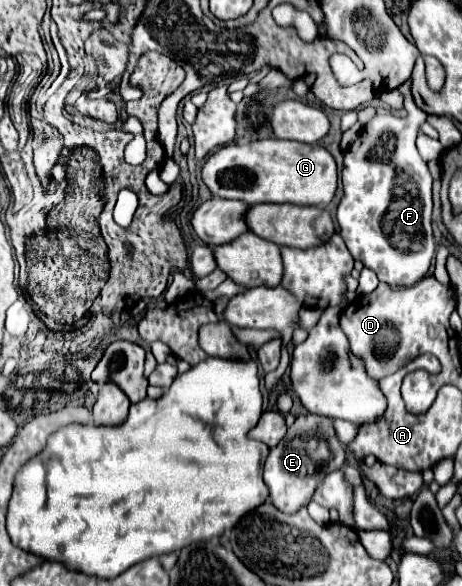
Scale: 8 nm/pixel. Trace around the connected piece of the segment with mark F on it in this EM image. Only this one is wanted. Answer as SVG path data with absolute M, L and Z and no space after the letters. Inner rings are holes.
M405 82L401 92L405 94L407 114L375 114L345 152L341 170L343 198L337 208L341 236L345 236L353 258L361 260L365 268L371 268L381 282L393 288L413 286L425 278L435 256L431 230L433 178L415 146L419 126L427 120L427 114L415 106L411 82ZM389 144L395 144L395 152L391 154L391 160L385 162Z

